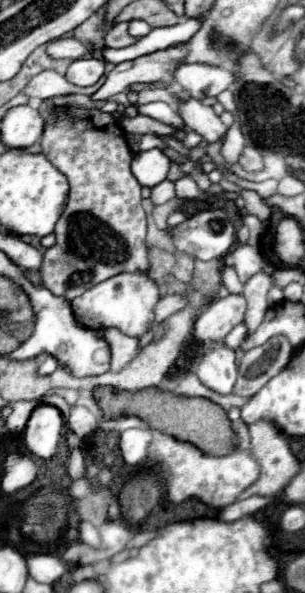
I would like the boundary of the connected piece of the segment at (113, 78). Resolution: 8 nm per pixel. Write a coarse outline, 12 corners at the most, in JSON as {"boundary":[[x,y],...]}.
{"boundary":[[176,44],[116,64],[92,100],[108,100],[136,82],[166,80],[186,58]]}

